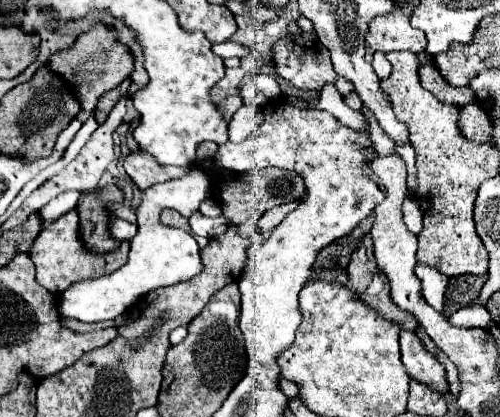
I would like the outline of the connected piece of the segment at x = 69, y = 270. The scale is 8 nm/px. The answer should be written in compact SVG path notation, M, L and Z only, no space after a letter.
M70 211L64 217L56 219L52 225L44 227L28 251L30 259L36 265L36 281L54 295L64 293L74 283L108 275L116 269L120 269L122 265L126 265L130 243L126 243L126 241L120 243L120 247L116 251L112 251L104 257L92 257L92 253L84 253L84 245L80 245L80 237L76 237L76 233L78 233L78 213Z

